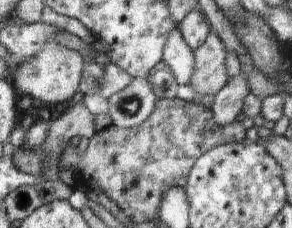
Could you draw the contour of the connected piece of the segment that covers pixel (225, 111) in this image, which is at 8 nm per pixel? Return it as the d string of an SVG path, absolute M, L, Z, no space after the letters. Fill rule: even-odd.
M242 73L229 79L223 88L214 94L212 105L213 120L220 126L235 122L241 113L243 99L249 94L250 88Z

